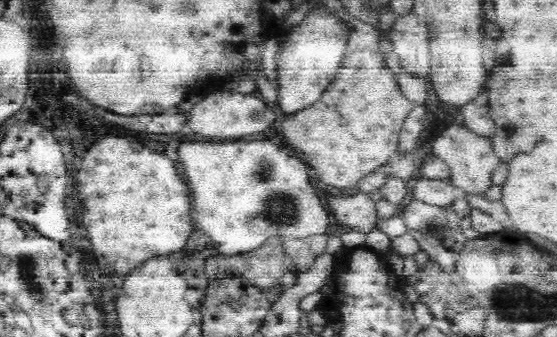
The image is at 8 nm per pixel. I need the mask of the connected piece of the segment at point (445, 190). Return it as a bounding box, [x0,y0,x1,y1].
[413,175,466,207]

